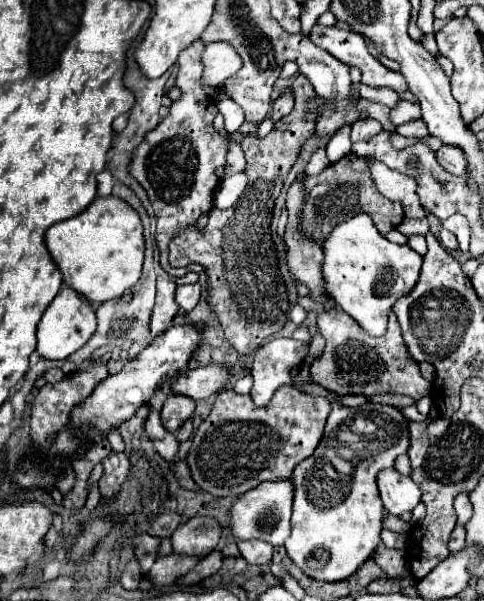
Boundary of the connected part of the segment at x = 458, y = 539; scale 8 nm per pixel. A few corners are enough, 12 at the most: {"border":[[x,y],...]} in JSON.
{"border":[[457,524],[448,542],[450,553],[464,548],[466,530]]}

